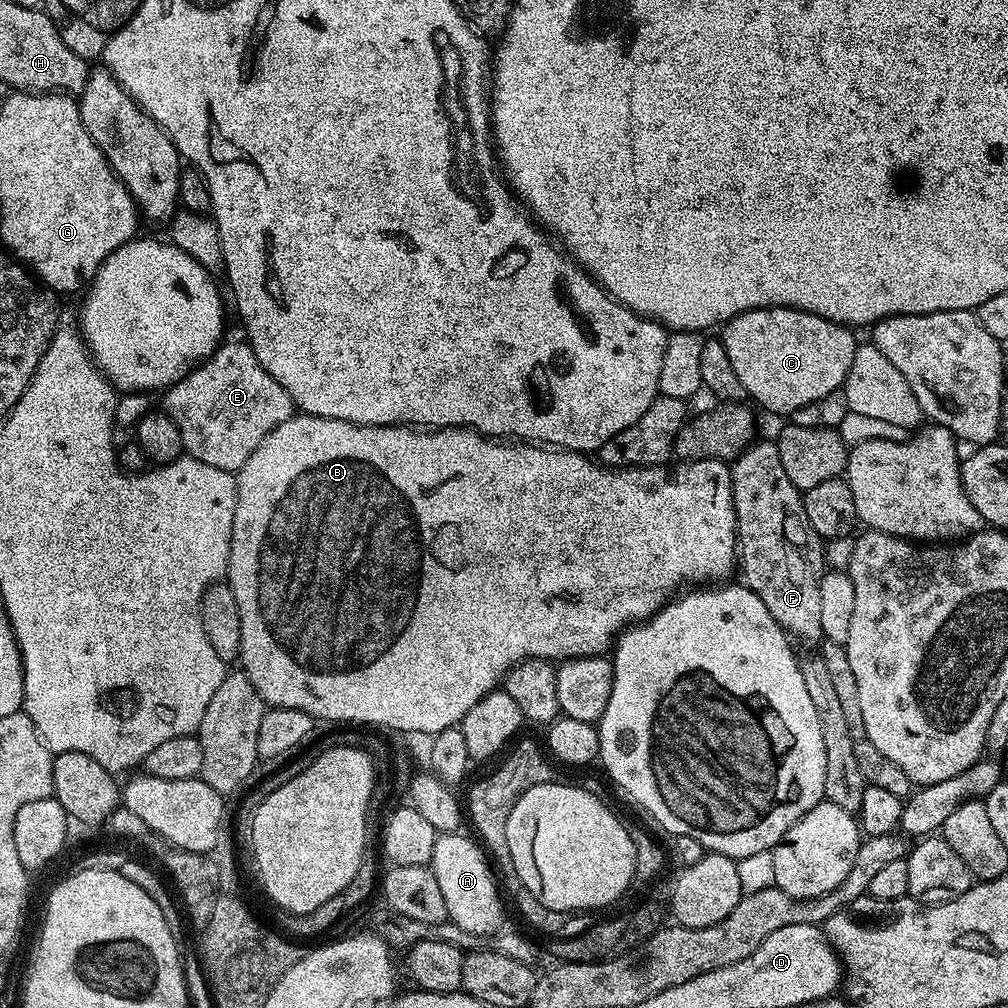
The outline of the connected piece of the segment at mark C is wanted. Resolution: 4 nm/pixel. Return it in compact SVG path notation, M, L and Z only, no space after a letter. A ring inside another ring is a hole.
M755 308L729 320L723 325L722 332L726 354L730 357L745 393L749 397L753 396L766 411L777 412L784 418L791 417L794 410L816 402L826 394L841 391L858 347L858 339L851 327L835 324L818 314L797 308Z

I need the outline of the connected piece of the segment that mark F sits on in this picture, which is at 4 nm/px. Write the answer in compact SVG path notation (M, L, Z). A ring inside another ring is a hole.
M771 439L759 440L749 444L730 464L732 497L736 511L738 568L739 571L744 571L743 583L750 590L754 590L758 598L762 598L774 622L778 622L778 626L782 626L789 637L800 636L804 644L819 645L824 640L824 631L821 617L822 598L818 590L826 571L826 548L822 537L814 530L814 526L810 526L810 518L806 518L804 497L786 475L782 458L778 458L778 446Z

